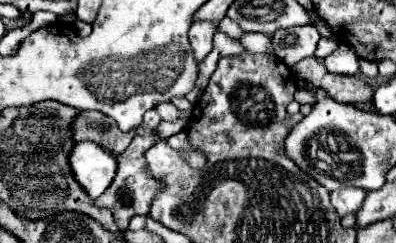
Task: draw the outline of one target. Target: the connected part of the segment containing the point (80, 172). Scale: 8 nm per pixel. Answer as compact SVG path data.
M78 142L70 154L70 166L80 186L96 200L116 176L116 154L100 148L100 144Z

